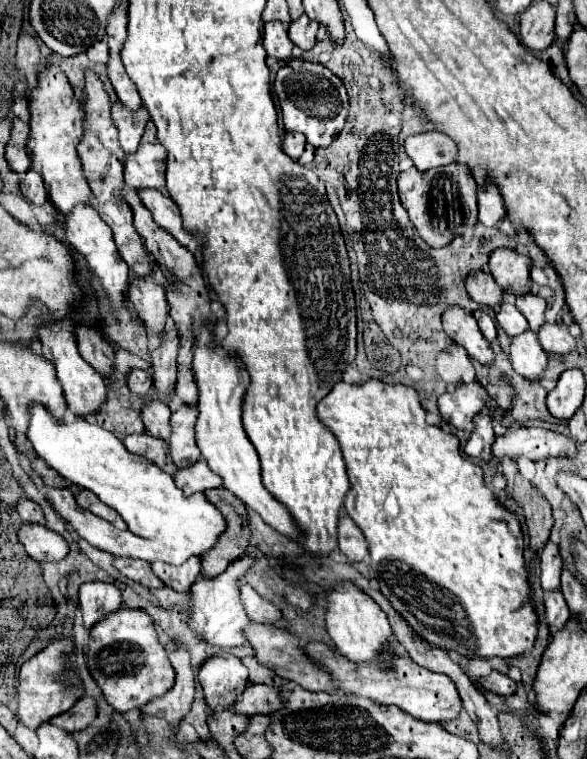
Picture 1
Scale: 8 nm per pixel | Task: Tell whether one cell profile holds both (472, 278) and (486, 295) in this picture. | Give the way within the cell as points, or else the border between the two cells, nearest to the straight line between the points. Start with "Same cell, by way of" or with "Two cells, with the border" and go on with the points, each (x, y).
Same cell, by way of (485, 296)

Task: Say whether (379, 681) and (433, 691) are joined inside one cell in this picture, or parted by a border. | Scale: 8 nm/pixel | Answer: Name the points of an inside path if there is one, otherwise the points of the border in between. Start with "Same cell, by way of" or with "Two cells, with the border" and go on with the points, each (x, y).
Same cell, by way of (407, 682)

